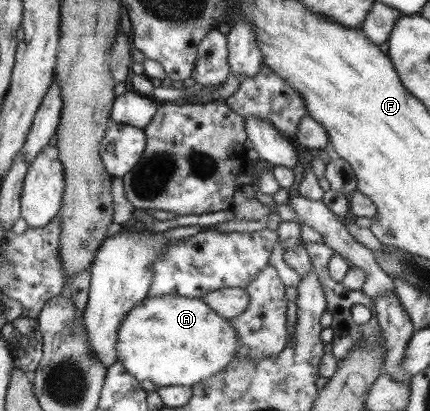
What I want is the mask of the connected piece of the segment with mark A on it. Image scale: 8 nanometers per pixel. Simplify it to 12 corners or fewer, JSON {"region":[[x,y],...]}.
{"region":[[143,298],[115,350],[140,387],[189,386],[236,358],[203,299]]}

